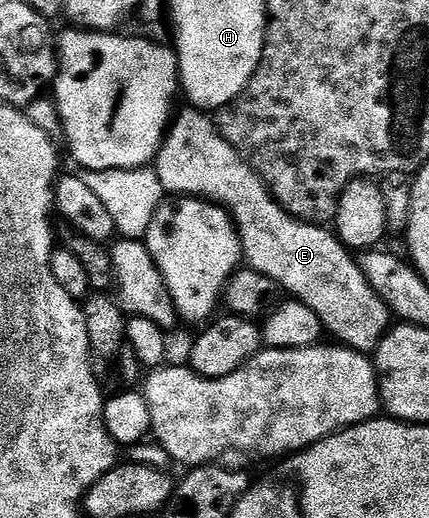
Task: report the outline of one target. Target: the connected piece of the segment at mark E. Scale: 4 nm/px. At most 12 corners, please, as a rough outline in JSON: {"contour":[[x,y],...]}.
{"contour":[[197,109],[158,151],[163,192],[229,211],[245,266],[339,344],[377,351],[385,301],[333,230],[282,210]]}

